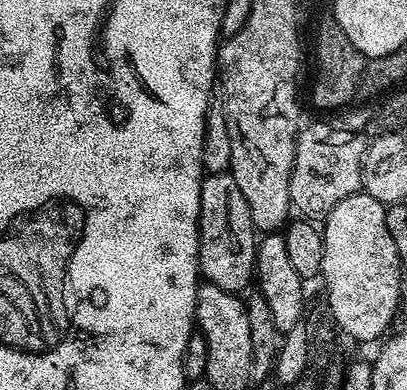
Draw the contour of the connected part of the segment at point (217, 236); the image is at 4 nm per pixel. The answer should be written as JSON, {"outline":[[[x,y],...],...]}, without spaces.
{"outline":[[[206,175],[200,189],[200,217],[198,218],[198,269],[201,278],[225,291],[242,293],[255,278],[254,252],[256,228],[248,201],[240,193],[234,176]]]}

